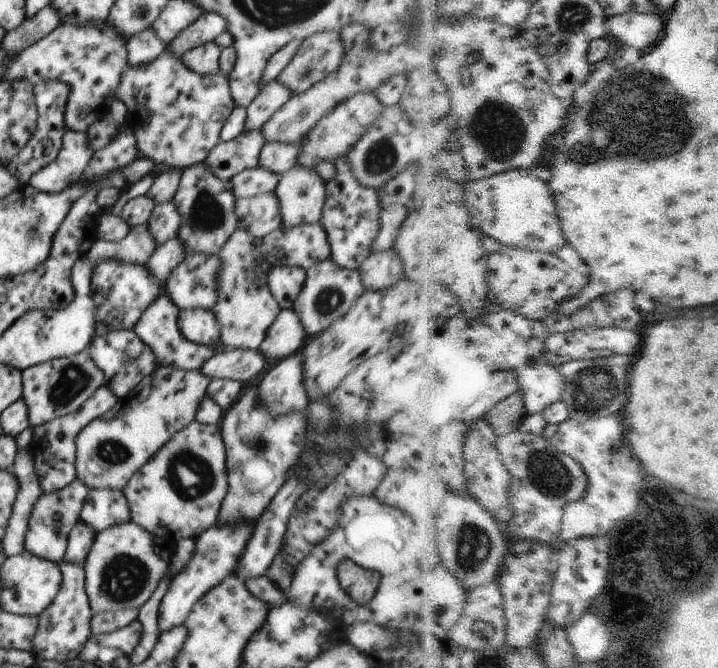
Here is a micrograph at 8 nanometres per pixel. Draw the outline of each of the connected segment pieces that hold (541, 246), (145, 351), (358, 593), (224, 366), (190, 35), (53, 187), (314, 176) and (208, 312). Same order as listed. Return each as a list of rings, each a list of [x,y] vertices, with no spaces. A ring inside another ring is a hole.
[[[539,168],[508,170],[508,172],[502,172],[502,174],[484,178],[484,180],[471,180],[468,186],[470,212],[480,222],[486,235],[497,238],[506,246],[541,250],[550,254],[560,252],[560,249],[566,246],[568,240],[566,240],[565,225],[562,222],[562,217],[558,216],[557,197],[554,196],[553,188],[550,188],[548,180],[549,176],[546,178],[546,172]]]
[[[130,329],[112,330],[104,336],[94,338],[94,342],[90,344],[90,356],[104,375],[106,384],[103,386],[106,386],[107,391],[117,396],[117,398],[123,398],[124,394],[130,394],[130,390],[136,384],[140,388],[144,378],[149,380],[149,377],[158,370],[154,352],[147,348],[134,330]]]
[[[342,560],[342,564],[338,564],[336,572],[338,572],[338,582],[340,582],[342,590],[346,594],[350,594],[352,600],[356,600],[358,604],[370,602],[370,598],[376,592],[372,570],[364,570],[358,564],[354,564],[352,560]]]
[[[225,348],[216,352],[199,370],[210,379],[236,379],[245,383],[258,378],[265,364],[264,355],[259,350]]]
[[[206,12],[198,20],[194,20],[194,24],[185,28],[172,44],[165,46],[165,49],[182,58],[189,50],[194,50],[194,48],[216,40],[225,31],[226,20],[222,20],[218,14]]]
[[[67,130],[56,158],[33,174],[27,184],[46,194],[60,194],[81,180],[94,153],[86,132]]]
[[[294,165],[288,172],[280,175],[274,193],[280,203],[280,216],[282,216],[284,226],[292,228],[299,224],[318,224],[320,222],[322,210],[326,204],[325,182],[312,168]]]
[[[212,309],[179,310],[178,328],[182,336],[194,344],[214,347],[220,340],[218,320]]]

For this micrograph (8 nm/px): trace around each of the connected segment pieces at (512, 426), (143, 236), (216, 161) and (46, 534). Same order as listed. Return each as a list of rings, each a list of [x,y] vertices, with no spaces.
[[[518,391],[504,402],[498,403],[487,416],[500,438],[520,431],[527,419],[524,391]]]
[[[143,224],[131,228],[124,242],[96,240],[85,257],[96,265],[106,260],[118,260],[124,264],[145,264],[157,247],[150,228]]]
[[[261,129],[242,131],[236,138],[216,144],[204,164],[216,178],[228,182],[239,172],[257,167],[265,143]]]
[[[75,479],[58,492],[46,493],[40,496],[30,512],[29,526],[24,540],[24,551],[31,552],[50,562],[60,563],[66,554],[68,537],[79,521],[81,508],[86,502],[89,488]]]

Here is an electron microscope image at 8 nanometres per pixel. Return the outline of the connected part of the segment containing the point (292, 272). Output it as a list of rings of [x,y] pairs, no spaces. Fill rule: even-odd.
[[[290,266],[271,267],[268,273],[268,286],[272,296],[282,309],[291,309],[301,295],[307,279],[307,271]]]

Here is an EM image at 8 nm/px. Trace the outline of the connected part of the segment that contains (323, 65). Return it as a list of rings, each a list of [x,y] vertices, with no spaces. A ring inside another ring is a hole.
[[[324,31],[306,37],[300,44],[300,48],[288,63],[288,66],[276,76],[278,82],[282,82],[290,88],[292,96],[302,94],[314,84],[322,82],[331,72],[337,71],[344,54],[342,39],[336,31]]]

